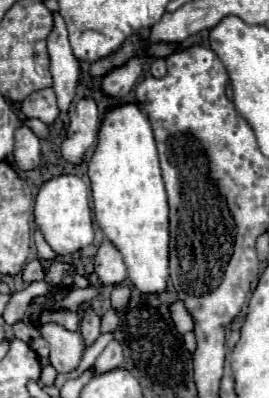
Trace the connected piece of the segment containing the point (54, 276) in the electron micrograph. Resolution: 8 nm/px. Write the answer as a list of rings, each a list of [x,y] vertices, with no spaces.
[[[52,261],[52,263],[50,263],[50,269],[48,269],[48,273],[46,273],[46,281],[50,281],[50,283],[60,283],[60,281],[64,279],[64,275],[68,275],[70,271],[72,271],[70,265],[60,263],[60,261]]]

